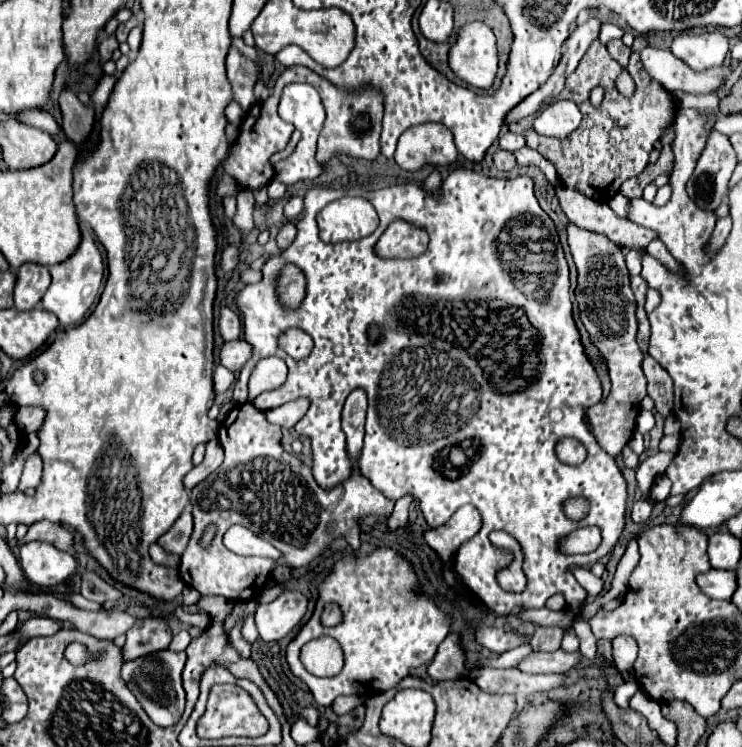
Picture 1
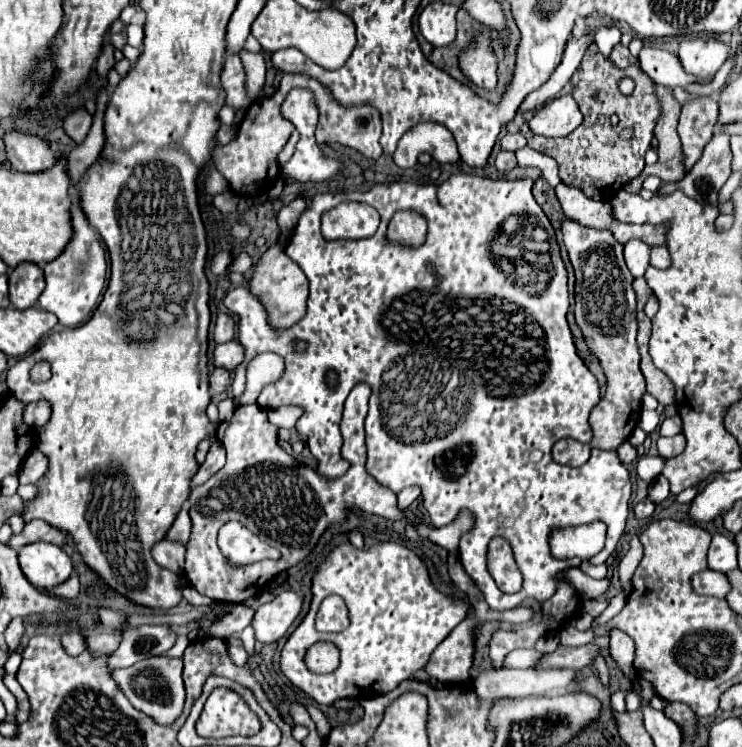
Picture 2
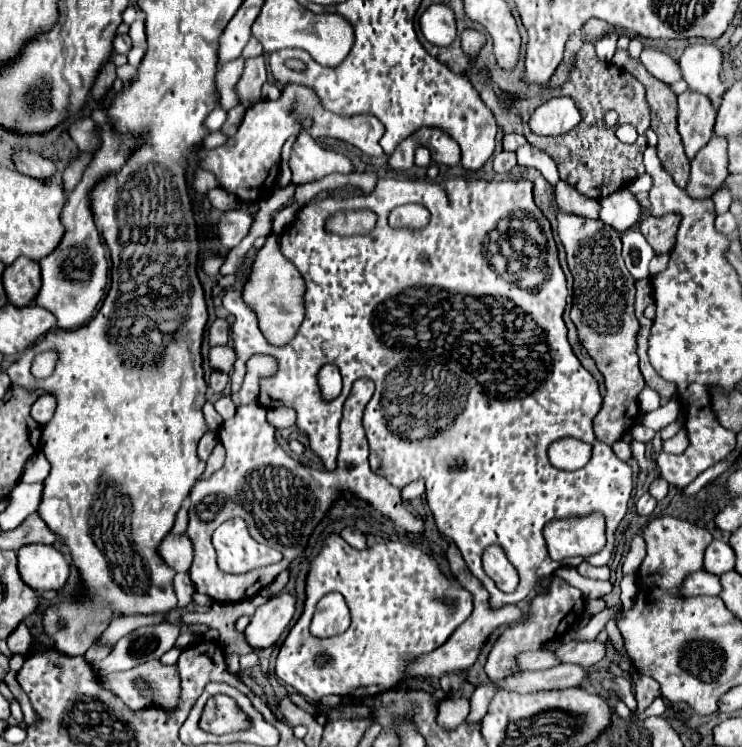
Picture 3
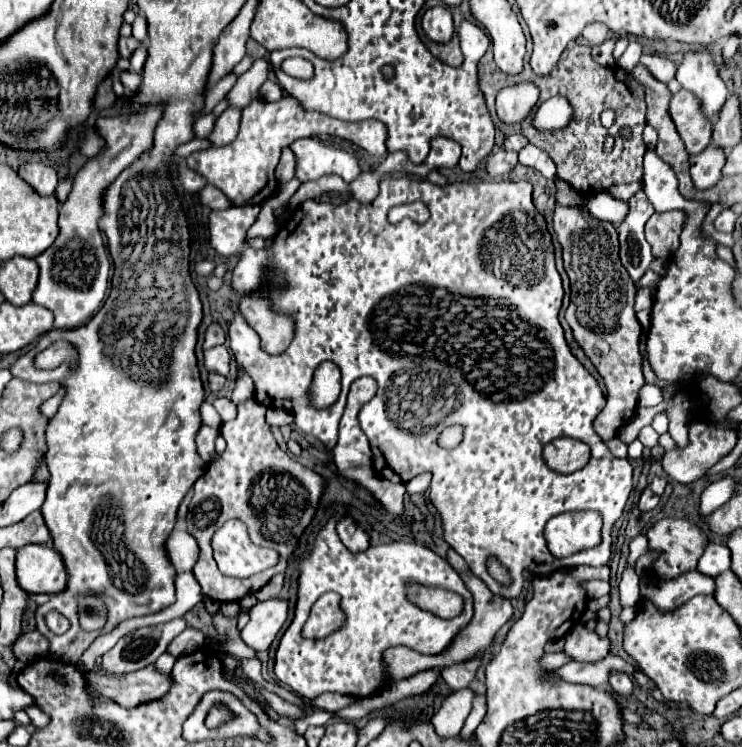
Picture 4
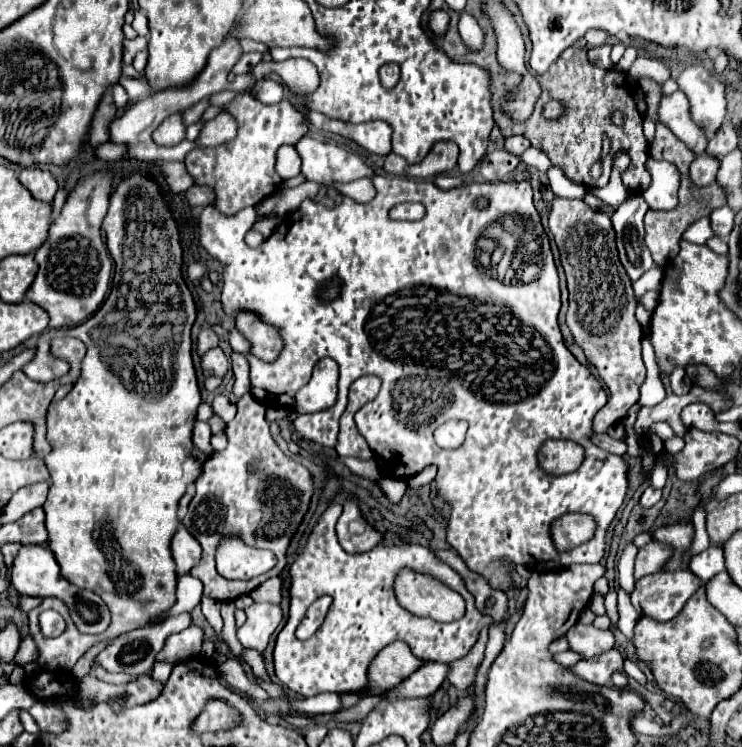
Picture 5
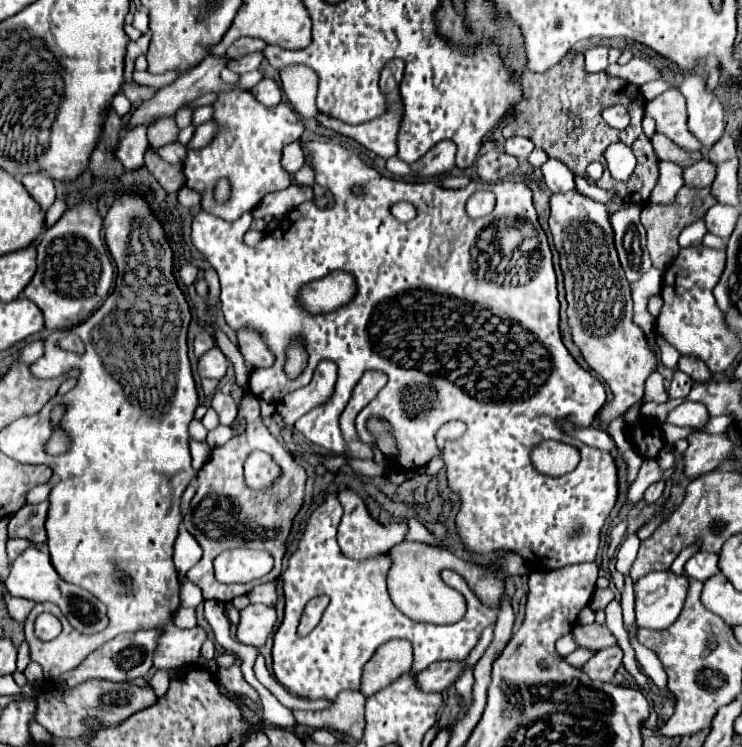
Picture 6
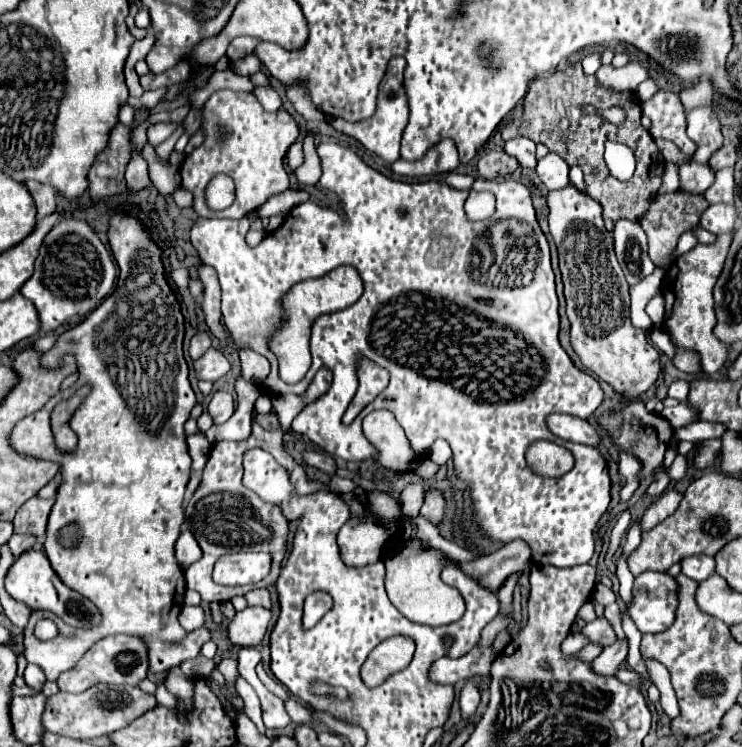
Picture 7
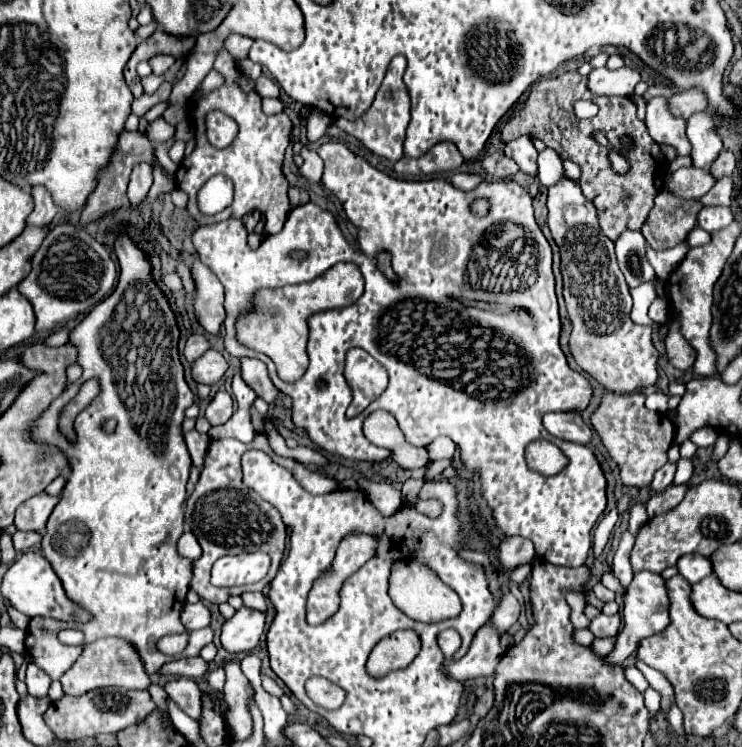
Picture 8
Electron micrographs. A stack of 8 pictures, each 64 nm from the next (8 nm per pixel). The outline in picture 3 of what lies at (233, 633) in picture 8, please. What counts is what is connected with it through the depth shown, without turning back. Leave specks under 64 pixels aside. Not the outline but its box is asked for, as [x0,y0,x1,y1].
[246,592,296,650]

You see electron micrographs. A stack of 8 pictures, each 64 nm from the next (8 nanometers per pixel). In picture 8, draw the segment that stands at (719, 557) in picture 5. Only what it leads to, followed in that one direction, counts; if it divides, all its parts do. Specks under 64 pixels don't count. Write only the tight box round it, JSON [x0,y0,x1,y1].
[678,556,712,582]

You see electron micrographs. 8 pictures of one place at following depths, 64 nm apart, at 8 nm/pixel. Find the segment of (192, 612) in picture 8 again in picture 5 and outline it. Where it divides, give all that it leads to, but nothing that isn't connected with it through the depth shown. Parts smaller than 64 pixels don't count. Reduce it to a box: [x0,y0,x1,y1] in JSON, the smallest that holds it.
[96,612,192,676]

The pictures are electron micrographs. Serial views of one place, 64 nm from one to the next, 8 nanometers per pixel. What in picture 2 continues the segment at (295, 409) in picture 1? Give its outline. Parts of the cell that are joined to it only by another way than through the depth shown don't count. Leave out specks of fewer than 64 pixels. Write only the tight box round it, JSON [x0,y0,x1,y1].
[268,406,304,428]

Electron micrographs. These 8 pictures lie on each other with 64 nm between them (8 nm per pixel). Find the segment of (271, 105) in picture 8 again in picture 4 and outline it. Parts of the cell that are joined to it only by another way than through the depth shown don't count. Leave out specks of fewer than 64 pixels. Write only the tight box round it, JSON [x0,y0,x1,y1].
[260,80,284,100]

